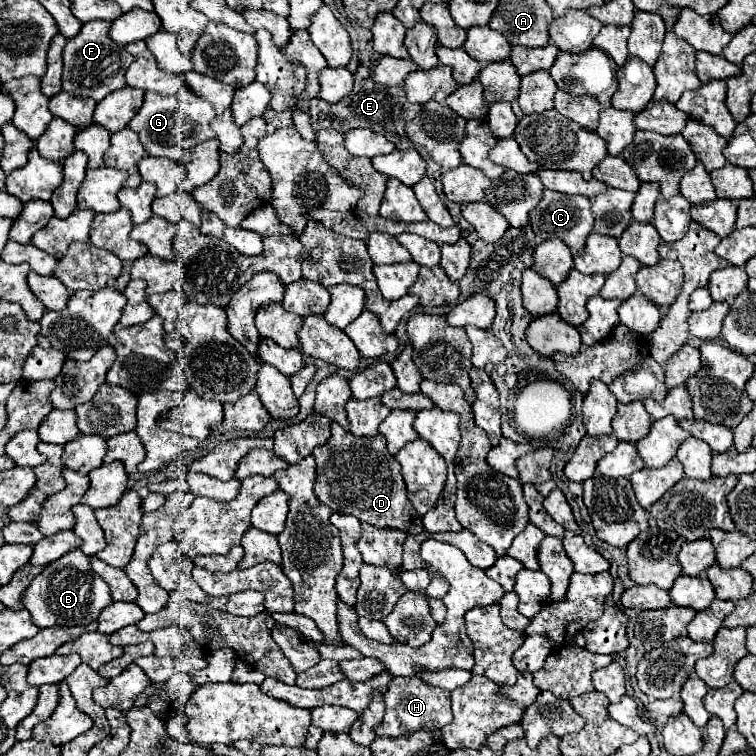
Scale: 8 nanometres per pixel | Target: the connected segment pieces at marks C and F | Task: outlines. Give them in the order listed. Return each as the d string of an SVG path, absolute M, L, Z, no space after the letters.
M545 190L541 204L537 204L537 208L533 208L529 212L529 222L533 232L541 238L559 238L563 240L569 248L573 256L581 256L583 248L585 248L585 240L593 230L593 212L591 212L591 202L585 196L569 196L569 194L561 194L561 192L553 192L553 190Z
M95 20L81 26L81 32L67 40L63 48L63 90L75 96L103 100L107 94L125 86L125 72L133 62L133 56L109 38L109 22Z

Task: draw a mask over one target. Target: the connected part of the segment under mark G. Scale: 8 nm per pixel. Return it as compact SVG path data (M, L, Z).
M187 86L179 90L175 96L159 96L155 92L145 92L143 106L139 108L137 116L131 118L129 128L139 134L141 144L151 156L167 156L167 148L193 148L199 142L205 142L209 138L215 138L215 132L211 132L211 120L215 118L215 110L211 108L211 102L195 96Z

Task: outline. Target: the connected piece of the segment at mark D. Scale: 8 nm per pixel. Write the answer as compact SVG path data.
M333 422L331 438L313 450L313 458L317 462L315 496L321 504L333 512L357 516L375 528L397 528L409 536L423 532L423 526L413 526L419 524L419 516L407 500L401 466L389 454L381 434L375 438L357 438Z

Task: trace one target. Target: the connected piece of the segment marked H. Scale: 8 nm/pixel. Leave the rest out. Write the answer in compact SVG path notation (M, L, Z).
M393 678L389 684L389 690L385 694L385 718L375 728L377 736L401 736L411 734L413 730L433 730L443 728L453 720L451 716L451 698L447 690L435 688L431 684L423 684L419 678Z

